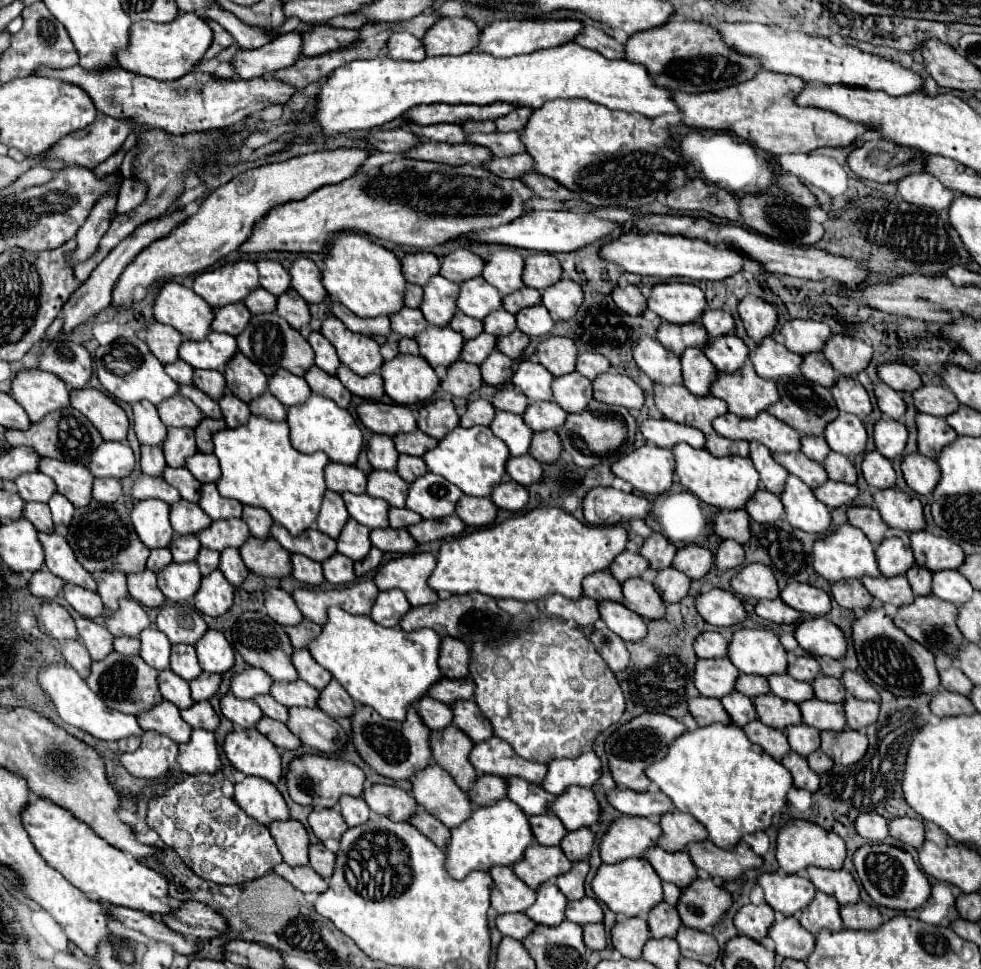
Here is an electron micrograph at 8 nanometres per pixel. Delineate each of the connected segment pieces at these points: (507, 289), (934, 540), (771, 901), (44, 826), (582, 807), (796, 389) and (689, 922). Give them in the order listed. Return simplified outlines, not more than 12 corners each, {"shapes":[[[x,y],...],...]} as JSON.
{"shapes":[[[488,255],[482,277],[502,295],[524,285],[522,255]],[[924,529],[908,533],[916,565],[958,569],[964,551]],[[762,873],[766,903],[786,917],[816,893],[800,875]],[[34,799],[22,821],[46,863],[102,903],[172,913],[168,881]],[[566,787],[548,809],[568,831],[590,827],[600,807],[588,787]],[[802,373],[776,379],[768,413],[798,433],[822,435],[838,417],[830,389]],[[694,879],[676,909],[686,927],[710,931],[732,897],[712,879]]]}

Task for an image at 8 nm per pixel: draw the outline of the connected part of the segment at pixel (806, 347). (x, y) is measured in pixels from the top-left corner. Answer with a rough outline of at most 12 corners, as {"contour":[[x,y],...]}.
{"contour":[[812,319],[782,325],[784,345],[800,355],[820,351],[828,325]]}

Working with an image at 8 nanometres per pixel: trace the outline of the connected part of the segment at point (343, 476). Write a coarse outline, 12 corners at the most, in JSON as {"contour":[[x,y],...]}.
{"contour":[[328,463],[326,487],[338,493],[364,493],[366,475],[344,463]]}

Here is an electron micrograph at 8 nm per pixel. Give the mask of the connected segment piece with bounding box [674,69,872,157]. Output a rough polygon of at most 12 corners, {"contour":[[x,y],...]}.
{"contour":[[762,69],[700,95],[676,91],[688,127],[774,157],[848,147],[872,131],[800,107],[800,77]]}

